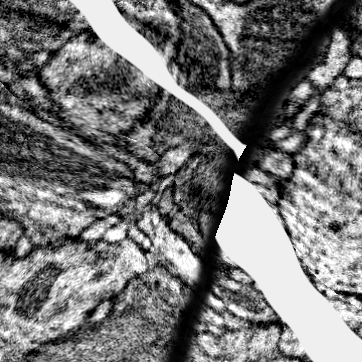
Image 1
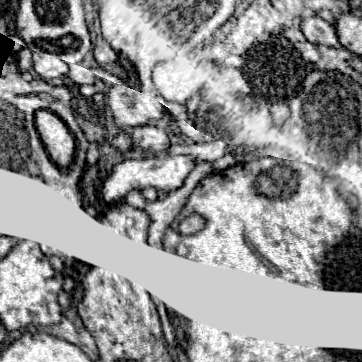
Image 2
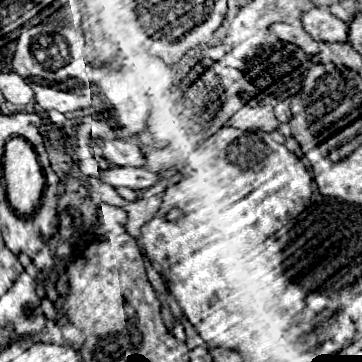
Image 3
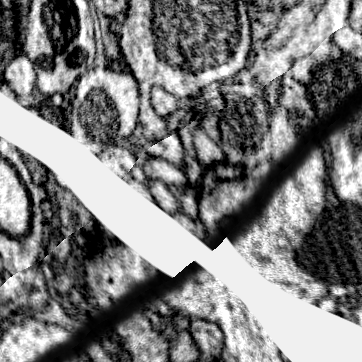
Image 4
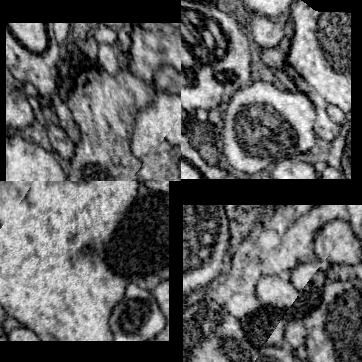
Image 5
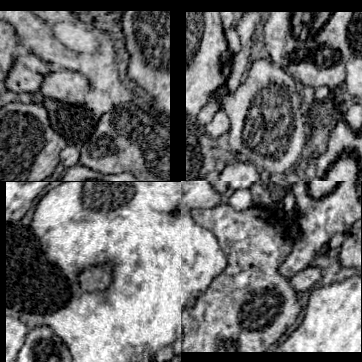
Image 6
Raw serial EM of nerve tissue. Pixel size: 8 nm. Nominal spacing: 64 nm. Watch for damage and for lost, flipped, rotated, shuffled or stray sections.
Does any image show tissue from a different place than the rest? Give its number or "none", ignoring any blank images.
1

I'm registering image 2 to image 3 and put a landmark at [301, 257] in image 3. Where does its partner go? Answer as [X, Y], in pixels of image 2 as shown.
[341, 280]

